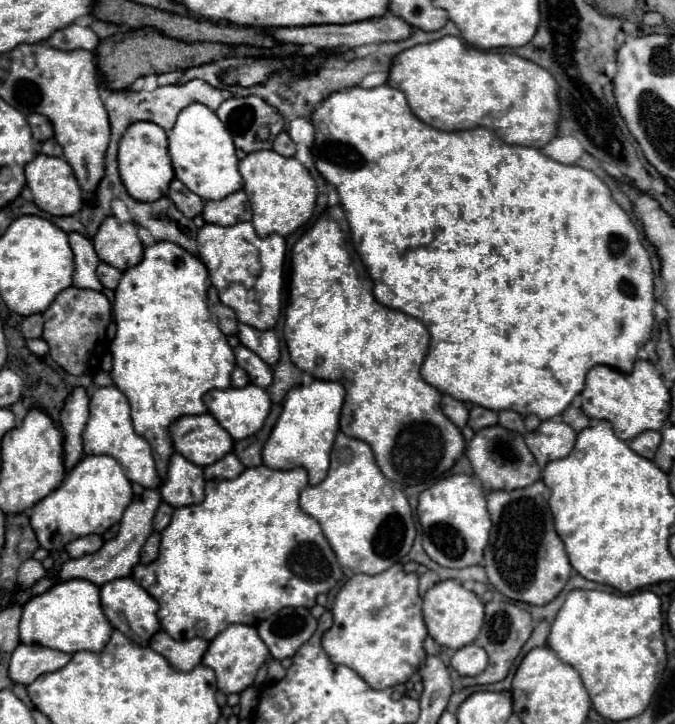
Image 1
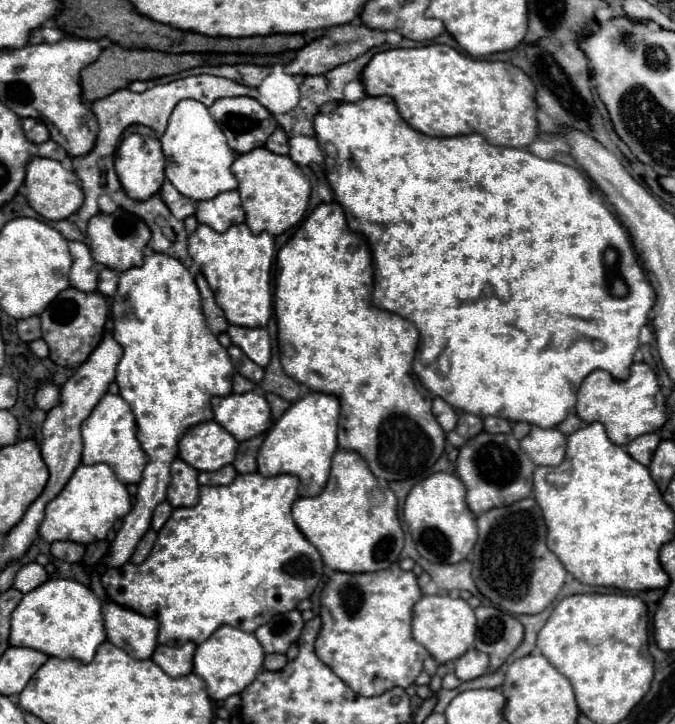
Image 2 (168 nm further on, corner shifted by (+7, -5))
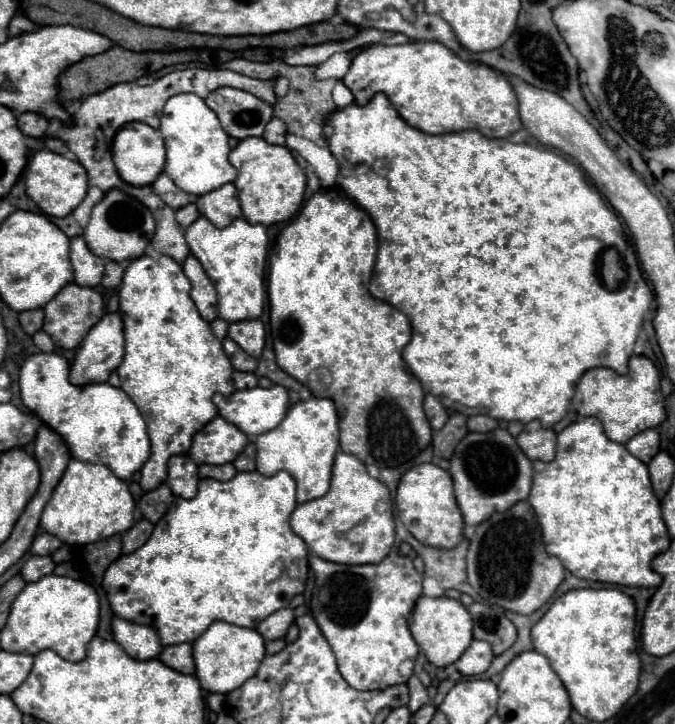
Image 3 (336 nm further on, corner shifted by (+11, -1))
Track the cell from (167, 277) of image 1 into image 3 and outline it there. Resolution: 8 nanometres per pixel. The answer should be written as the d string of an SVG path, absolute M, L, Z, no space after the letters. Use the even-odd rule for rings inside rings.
M144 255L128 265L122 287L120 287L120 313L124 315L126 355L124 355L122 365L118 367L118 375L122 381L122 389L140 409L148 427L152 455L142 467L140 485L142 485L142 491L152 491L160 483L164 483L168 475L168 459L172 455L188 453L194 435L210 419L218 415L218 409L212 403L214 393L222 393L222 395L234 393L234 385L232 385L234 369L228 355L222 349L222 343L212 333L208 321L204 321L200 313L196 311L196 305L190 299L188 277L184 275L182 267L166 255L160 255L158 259Z

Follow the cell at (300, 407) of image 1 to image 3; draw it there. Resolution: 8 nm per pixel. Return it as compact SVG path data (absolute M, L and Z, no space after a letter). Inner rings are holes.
M312 397L288 409L286 419L256 439L256 469L262 475L288 471L298 485L298 503L322 497L330 487L334 455L338 451L338 417L330 399Z

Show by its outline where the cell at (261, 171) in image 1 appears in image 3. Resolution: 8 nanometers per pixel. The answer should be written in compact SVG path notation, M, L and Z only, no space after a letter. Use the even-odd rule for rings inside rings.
M262 137L242 139L230 153L230 163L238 169L234 181L244 219L260 225L274 225L292 219L300 210L306 190L306 175L290 149L266 143Z

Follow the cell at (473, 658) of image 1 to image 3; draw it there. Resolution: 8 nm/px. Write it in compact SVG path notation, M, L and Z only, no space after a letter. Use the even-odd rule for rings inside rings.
M474 639L472 645L464 651L464 655L456 661L456 669L458 669L462 675L466 675L466 677L480 675L480 673L484 673L484 671L490 667L492 659L494 659L492 645Z

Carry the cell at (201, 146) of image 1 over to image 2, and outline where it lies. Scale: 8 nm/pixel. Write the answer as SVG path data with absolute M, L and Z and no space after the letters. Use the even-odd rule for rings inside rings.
M194 99L180 101L172 111L168 129L164 131L160 141L162 141L162 153L166 157L166 179L182 195L194 201L204 201L238 187L238 181L230 171L230 165L234 163L236 155L228 147L220 127L200 101Z

